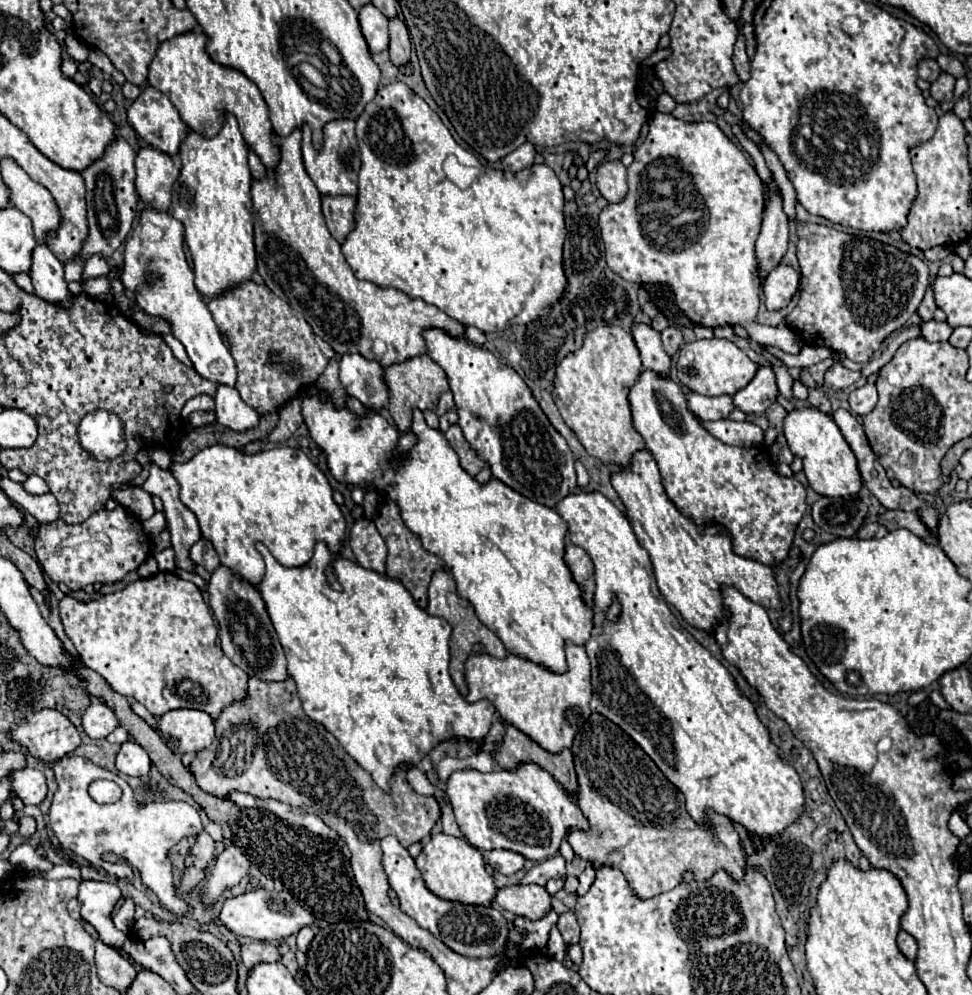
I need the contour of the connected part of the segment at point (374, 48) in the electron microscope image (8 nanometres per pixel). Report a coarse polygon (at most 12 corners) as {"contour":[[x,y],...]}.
{"contour":[[366,4],[358,20],[370,54],[388,50],[388,18]]}

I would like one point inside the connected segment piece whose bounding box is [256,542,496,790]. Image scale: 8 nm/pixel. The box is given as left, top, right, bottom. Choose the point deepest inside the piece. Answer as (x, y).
(371, 666)

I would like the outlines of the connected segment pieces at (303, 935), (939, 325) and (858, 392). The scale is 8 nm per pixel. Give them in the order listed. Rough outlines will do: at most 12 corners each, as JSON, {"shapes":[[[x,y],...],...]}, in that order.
{"shapes":[[[310,926],[296,934],[298,948],[302,952],[308,950],[314,932]],[[930,320],[920,328],[928,342],[944,342],[952,328],[948,322]],[[868,382],[852,390],[848,402],[860,416],[876,406],[876,386]]]}

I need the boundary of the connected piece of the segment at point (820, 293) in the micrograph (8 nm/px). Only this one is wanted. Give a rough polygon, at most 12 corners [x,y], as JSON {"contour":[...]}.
{"contour":[[798,222],[806,346],[868,362],[930,286],[922,258]]}

